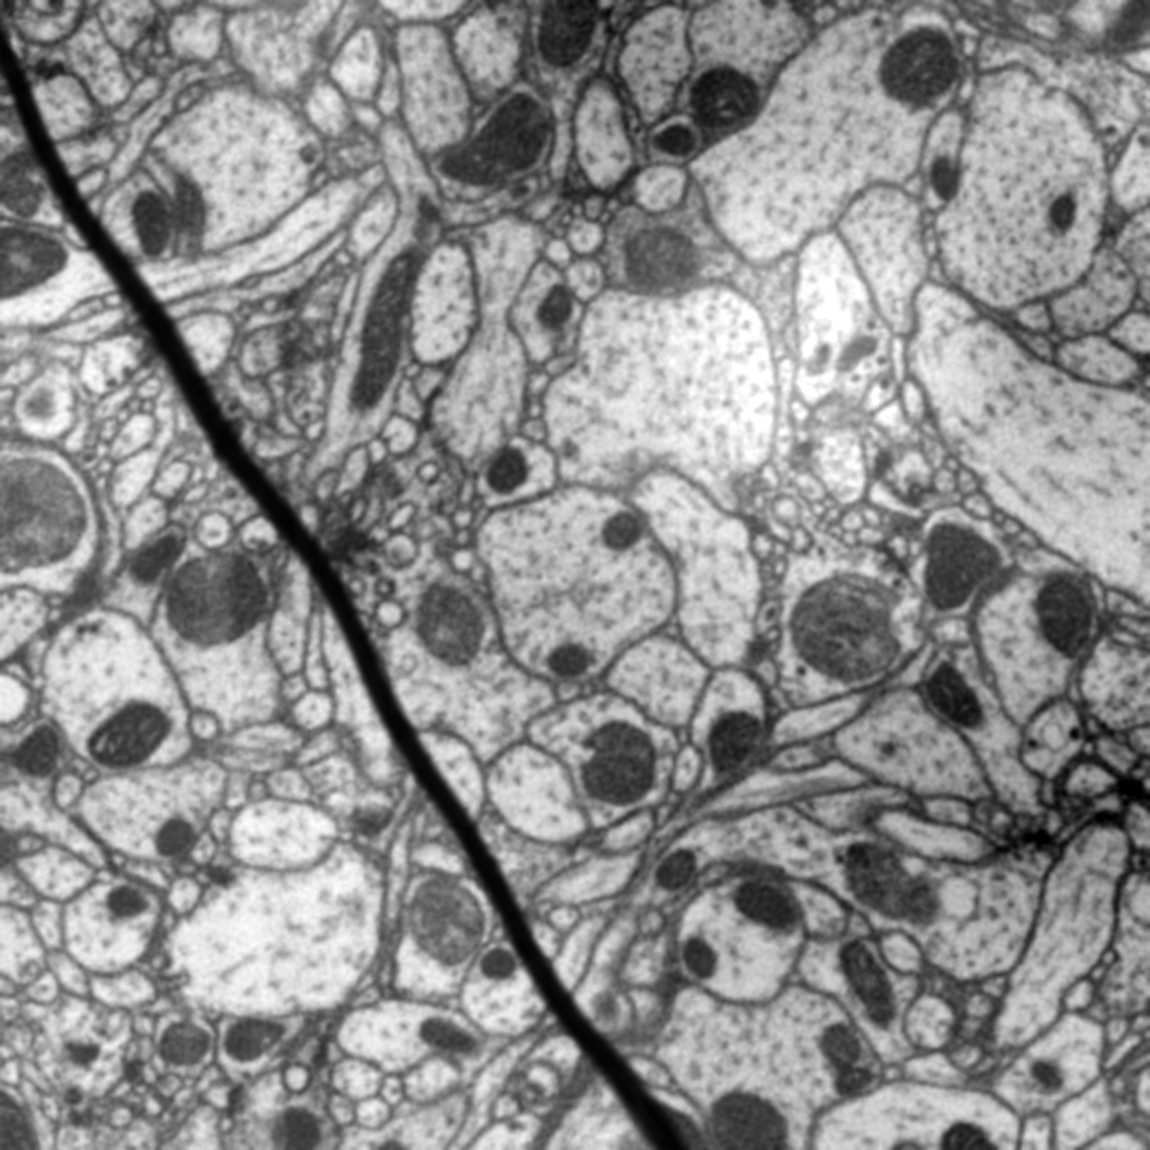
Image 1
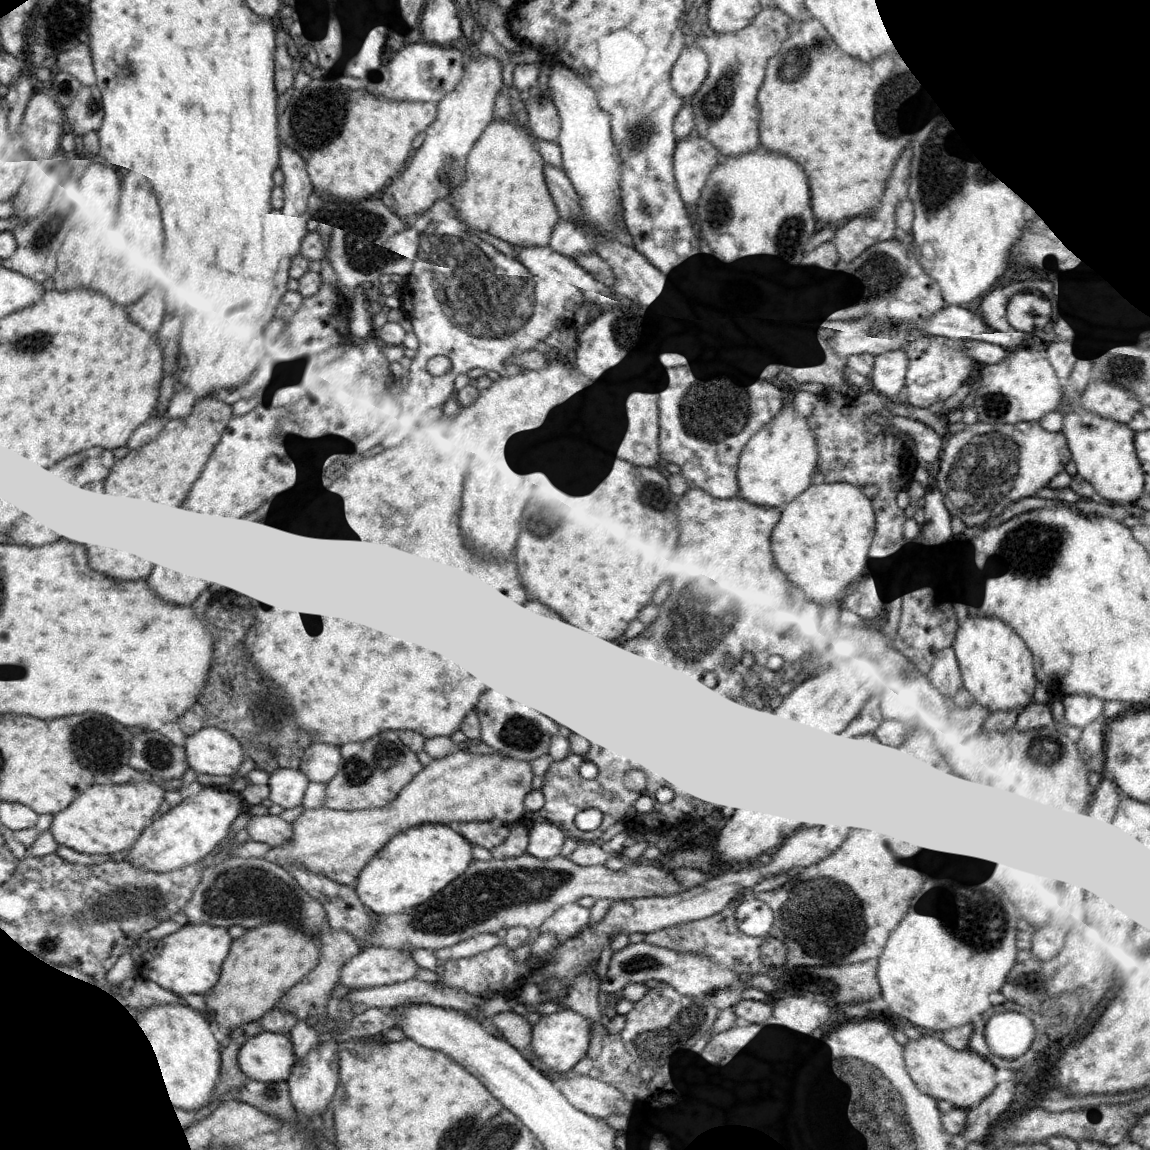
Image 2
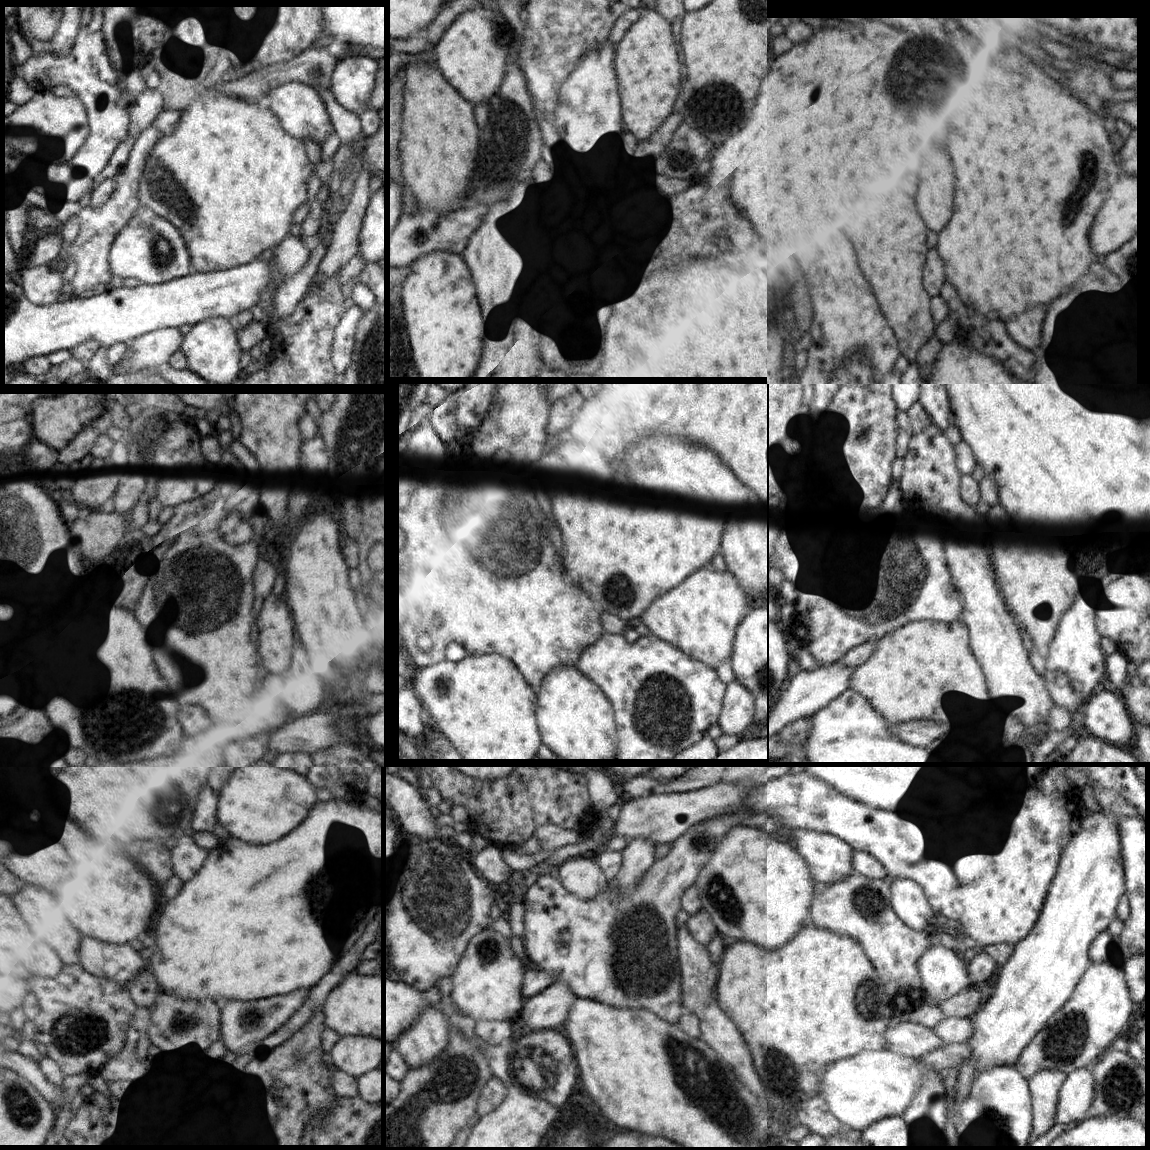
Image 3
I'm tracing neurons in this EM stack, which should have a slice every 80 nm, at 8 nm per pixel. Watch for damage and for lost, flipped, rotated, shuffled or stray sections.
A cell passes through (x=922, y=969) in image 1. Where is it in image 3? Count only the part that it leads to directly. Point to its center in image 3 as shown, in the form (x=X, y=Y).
(x=908, y=901)

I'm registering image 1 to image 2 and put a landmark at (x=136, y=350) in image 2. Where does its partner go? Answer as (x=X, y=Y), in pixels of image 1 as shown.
(x=1003, y=284)

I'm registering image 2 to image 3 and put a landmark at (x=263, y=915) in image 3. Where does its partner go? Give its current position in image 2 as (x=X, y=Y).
(x=1088, y=612)

